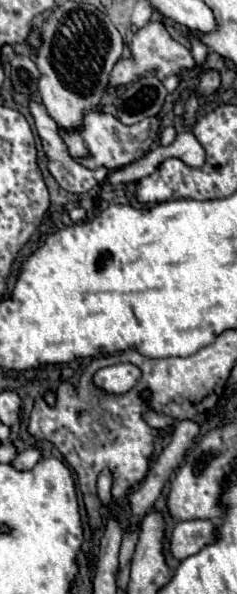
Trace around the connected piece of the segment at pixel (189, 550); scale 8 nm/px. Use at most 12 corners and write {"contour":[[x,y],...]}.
{"contour":[[181,521],[171,533],[169,551],[185,559],[215,539],[215,523]]}

